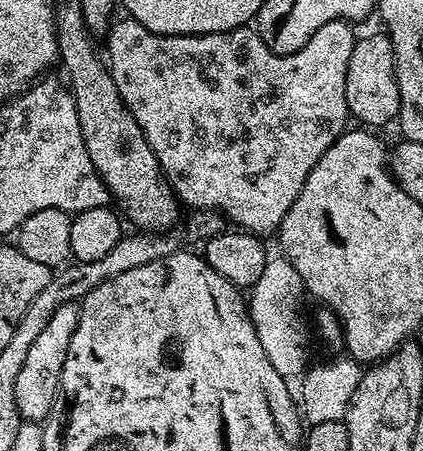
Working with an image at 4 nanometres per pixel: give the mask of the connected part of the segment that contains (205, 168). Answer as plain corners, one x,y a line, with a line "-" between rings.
121,17
107,32
109,38
107,66
123,101
129,106
129,112
135,117
135,121
139,121
161,170
165,172
166,179
173,186
173,194
178,200
189,209
219,211
230,224
236,225
240,230
249,231
258,237
266,237
265,235
271,234
272,231
274,234
280,228
283,217
287,217
287,209
295,205
295,197
299,197
311,169
315,169
319,157
323,157
323,153
327,153
329,146
347,129
348,123
345,122
350,122
351,116
347,109
347,61
351,61
351,49
358,41
358,36
353,35
353,27
352,22
336,19
316,31
311,41
303,45
303,49
290,55
276,55
249,25
236,27
234,31
220,31
206,35
160,35
151,33
151,29
139,25
139,21

